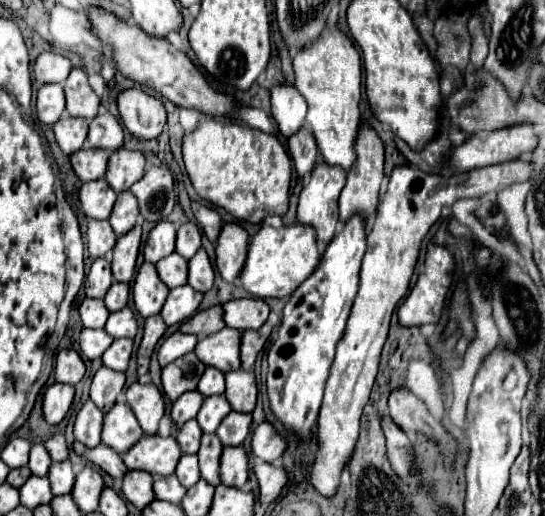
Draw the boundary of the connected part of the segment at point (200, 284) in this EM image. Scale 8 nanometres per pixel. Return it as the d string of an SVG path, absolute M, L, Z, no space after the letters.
M200 249L190 261L188 261L188 285L194 291L206 293L212 287L214 281L214 271L210 265L210 259L204 249Z

